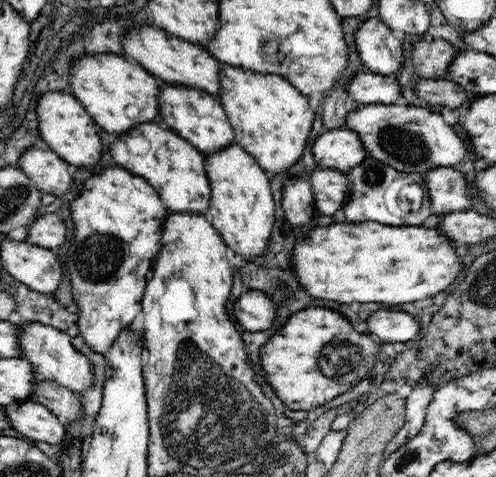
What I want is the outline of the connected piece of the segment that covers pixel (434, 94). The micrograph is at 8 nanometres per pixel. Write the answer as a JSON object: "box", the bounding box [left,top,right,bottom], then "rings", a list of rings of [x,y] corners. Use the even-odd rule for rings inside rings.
{"box":[416,78,476,109],"rings":[[[449,78],[421,79],[416,84],[416,92],[420,98],[430,104],[440,104],[440,106],[458,109],[465,102],[476,98],[474,93],[468,92]]]}

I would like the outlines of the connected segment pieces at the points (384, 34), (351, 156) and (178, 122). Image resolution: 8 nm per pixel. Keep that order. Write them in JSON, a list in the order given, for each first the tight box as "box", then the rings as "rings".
[{"box":[355,17,404,76],"rings":[[[371,17],[357,28],[355,46],[366,71],[384,76],[396,74],[404,64],[402,40],[379,17]]]},{"box":[312,129,367,172],"rings":[[[329,129],[314,142],[312,152],[321,168],[350,172],[367,157],[361,136],[352,129]]]},{"box":[158,81,235,157],"rings":[[[160,81],[158,95],[161,123],[186,140],[205,157],[213,155],[234,144],[235,132],[218,98],[182,85],[171,85]]]}]

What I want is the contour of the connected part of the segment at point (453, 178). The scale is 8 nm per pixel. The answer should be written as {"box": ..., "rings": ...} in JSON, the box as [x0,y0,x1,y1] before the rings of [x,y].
{"box":[425,168,470,217],"rings":[[[434,168],[425,174],[433,213],[439,217],[450,213],[470,211],[468,184],[456,168]]]}

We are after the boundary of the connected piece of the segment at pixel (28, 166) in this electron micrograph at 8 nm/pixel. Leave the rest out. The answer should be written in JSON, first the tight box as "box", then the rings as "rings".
{"box":[20,149,72,198],"rings":[[[28,149],[20,156],[21,171],[42,191],[60,198],[72,184],[70,165],[52,149]]]}

